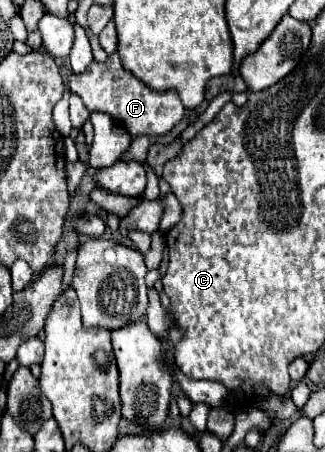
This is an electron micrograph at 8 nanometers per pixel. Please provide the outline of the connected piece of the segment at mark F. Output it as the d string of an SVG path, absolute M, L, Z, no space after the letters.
M118 52L110 54L104 62L92 62L82 74L70 74L68 88L72 94L82 98L90 112L108 114L132 138L142 134L166 136L186 116L184 104L180 104L180 96L176 96L176 92L156 92L144 86L142 80L132 76L132 72L124 72Z

